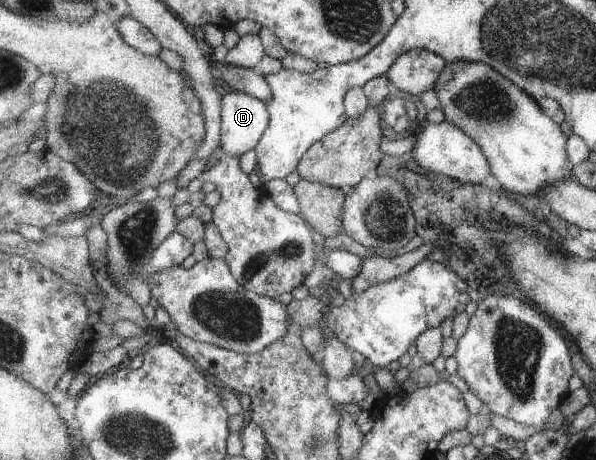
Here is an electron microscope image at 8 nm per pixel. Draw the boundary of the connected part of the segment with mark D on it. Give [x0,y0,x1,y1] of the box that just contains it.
[221,91,271,155]

